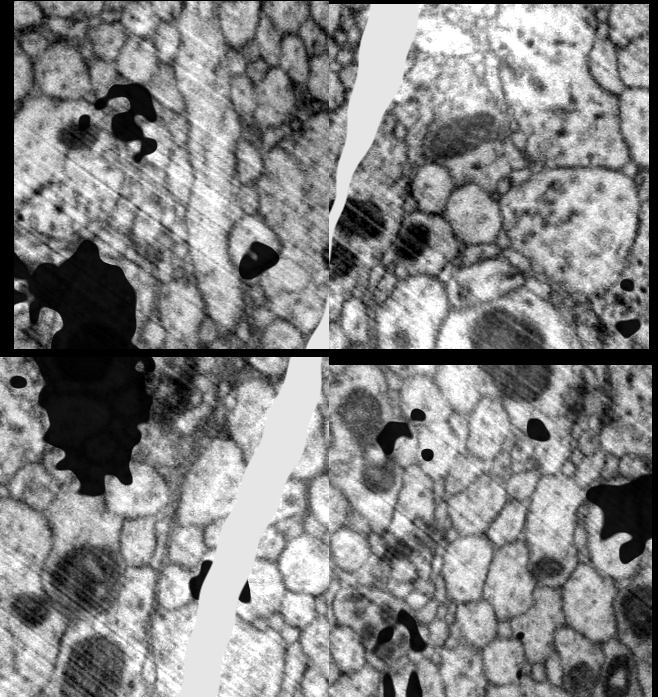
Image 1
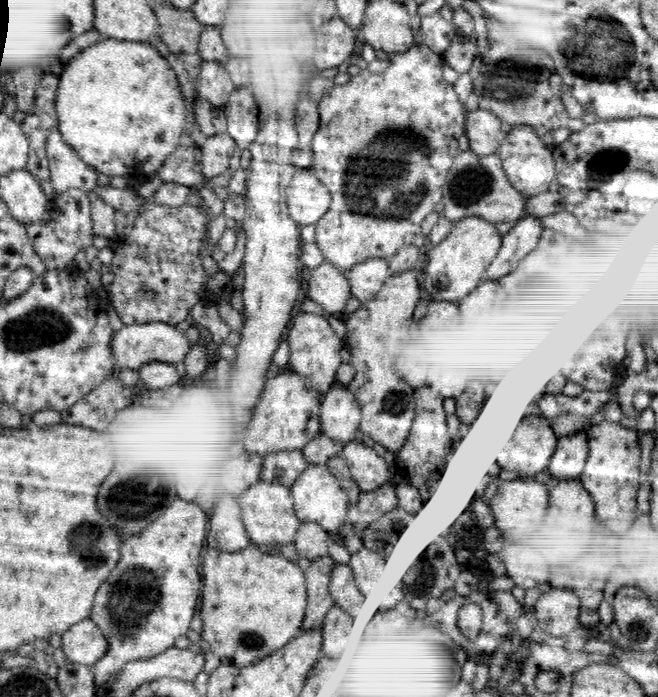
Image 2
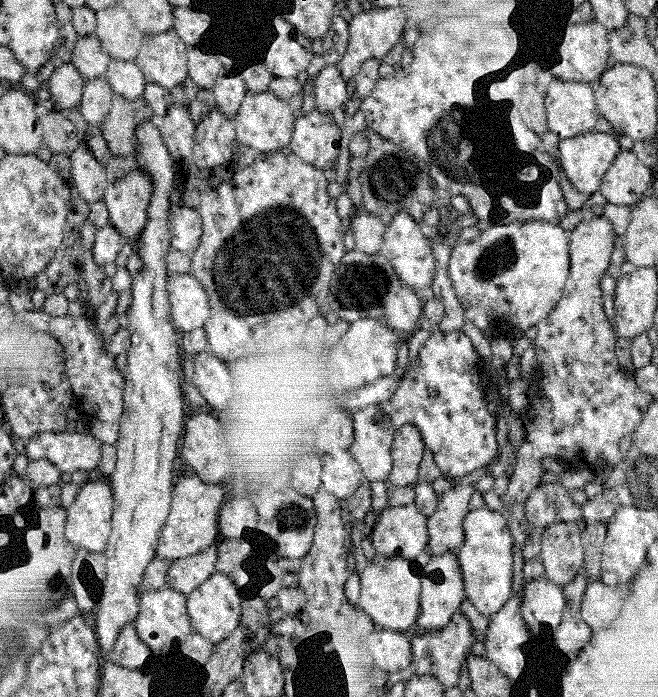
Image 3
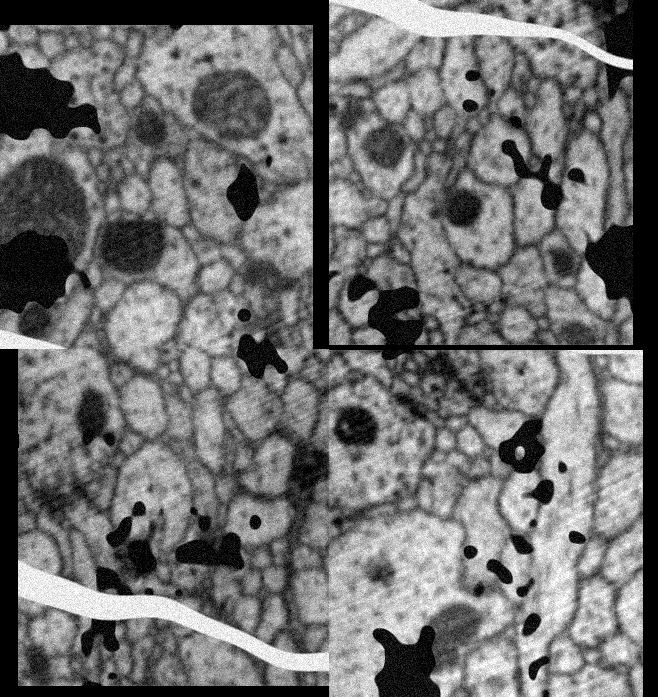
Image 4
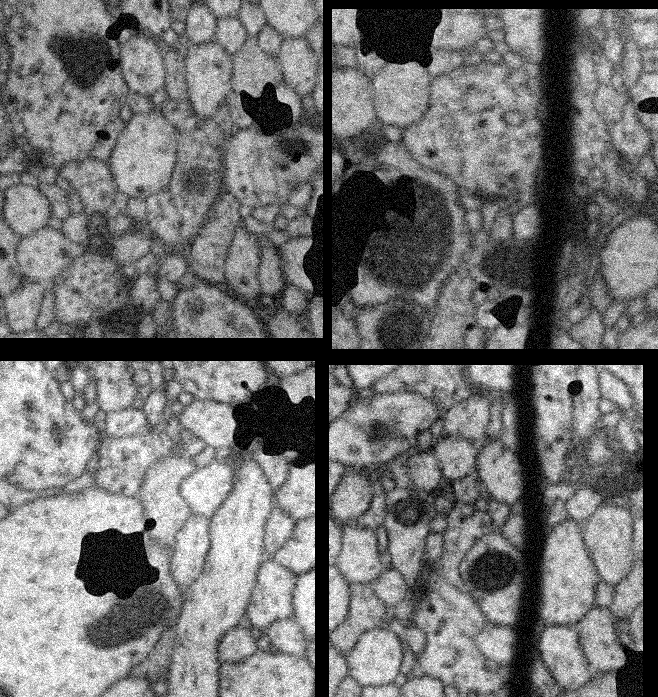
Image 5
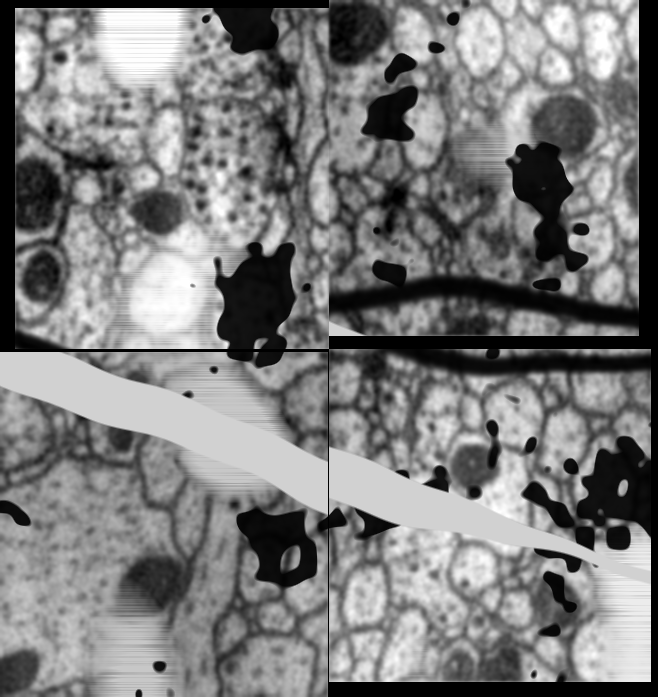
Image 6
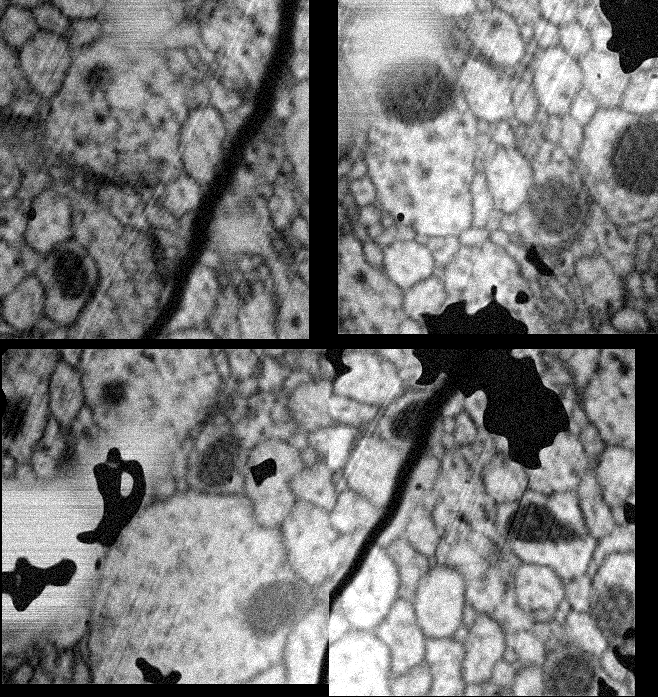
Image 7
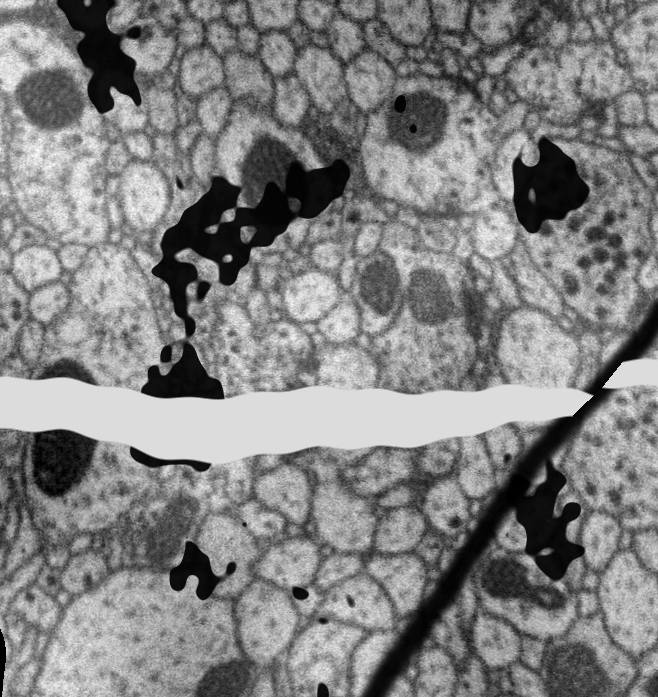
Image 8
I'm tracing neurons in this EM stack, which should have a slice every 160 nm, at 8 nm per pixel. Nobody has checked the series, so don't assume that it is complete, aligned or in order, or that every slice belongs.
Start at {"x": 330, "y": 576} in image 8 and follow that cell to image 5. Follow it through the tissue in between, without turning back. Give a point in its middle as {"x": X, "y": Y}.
{"x": 279, "y": 528}

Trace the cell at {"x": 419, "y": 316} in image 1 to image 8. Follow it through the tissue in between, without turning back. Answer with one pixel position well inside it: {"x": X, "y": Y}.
{"x": 536, "y": 354}

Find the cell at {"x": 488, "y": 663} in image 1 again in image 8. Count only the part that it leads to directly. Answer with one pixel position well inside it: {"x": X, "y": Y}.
{"x": 530, "y": 687}

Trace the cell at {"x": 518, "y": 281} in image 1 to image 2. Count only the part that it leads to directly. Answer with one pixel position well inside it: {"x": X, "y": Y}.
{"x": 524, "y": 238}

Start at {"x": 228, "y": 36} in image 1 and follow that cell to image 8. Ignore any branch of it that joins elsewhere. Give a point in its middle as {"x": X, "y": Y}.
{"x": 273, "y": 1}

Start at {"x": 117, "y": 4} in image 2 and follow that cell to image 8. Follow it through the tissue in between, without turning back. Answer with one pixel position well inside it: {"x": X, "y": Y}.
{"x": 119, "y": 98}

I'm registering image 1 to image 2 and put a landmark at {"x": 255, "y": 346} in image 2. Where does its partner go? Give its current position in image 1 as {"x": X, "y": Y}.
{"x": 203, "y": 407}

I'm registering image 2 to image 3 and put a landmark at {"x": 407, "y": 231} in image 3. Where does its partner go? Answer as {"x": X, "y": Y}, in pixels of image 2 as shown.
{"x": 528, "y": 127}

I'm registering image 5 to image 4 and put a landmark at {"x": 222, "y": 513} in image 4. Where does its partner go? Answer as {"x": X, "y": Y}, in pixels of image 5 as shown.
{"x": 210, "y": 175}

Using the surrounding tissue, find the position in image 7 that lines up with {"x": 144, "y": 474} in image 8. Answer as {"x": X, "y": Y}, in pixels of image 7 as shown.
{"x": 199, "y": 404}

